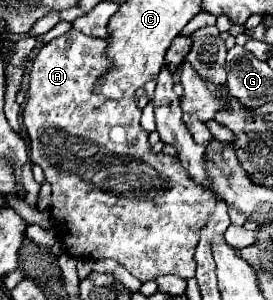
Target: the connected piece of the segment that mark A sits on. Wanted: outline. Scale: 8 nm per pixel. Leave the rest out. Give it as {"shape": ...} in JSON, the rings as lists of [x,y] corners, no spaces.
{"shape":[[[72,29],[66,35],[56,37],[50,43],[46,43],[40,49],[38,57],[34,57],[34,61],[32,61],[30,83],[28,83],[28,93],[26,93],[26,107],[22,111],[22,119],[24,119],[26,133],[30,137],[30,159],[32,159],[32,163],[38,163],[44,169],[44,177],[52,185],[54,229],[58,231],[60,241],[64,243],[66,251],[76,259],[106,259],[106,257],[116,259],[142,283],[148,281],[148,279],[154,279],[160,273],[172,273],[172,275],[178,275],[182,279],[190,279],[196,273],[194,251],[196,251],[196,245],[200,241],[200,231],[208,223],[212,211],[220,205],[218,195],[214,191],[198,185],[196,181],[192,181],[188,177],[186,169],[180,165],[178,155],[166,155],[166,153],[152,153],[150,151],[148,133],[140,127],[140,115],[142,113],[136,107],[136,99],[112,101],[112,99],[106,99],[106,97],[100,97],[100,95],[92,93],[92,87],[94,87],[96,79],[100,77],[100,73],[104,73],[104,57],[100,57],[100,53],[104,53],[104,39],[94,39],[94,37],[88,37],[84,33],[76,33]]]}

